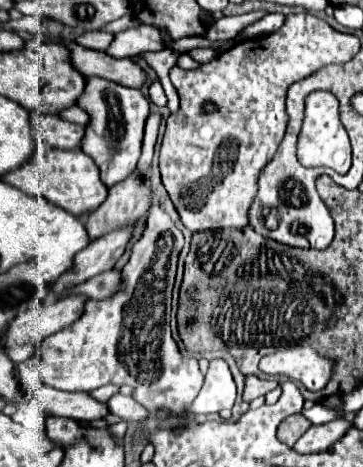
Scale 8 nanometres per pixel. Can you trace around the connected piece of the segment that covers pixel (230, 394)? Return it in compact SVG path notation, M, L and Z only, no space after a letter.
M214 359L210 361L210 369L204 379L202 391L190 409L198 415L218 413L222 409L232 409L234 399L236 399L236 383L232 379L232 373L226 361Z

